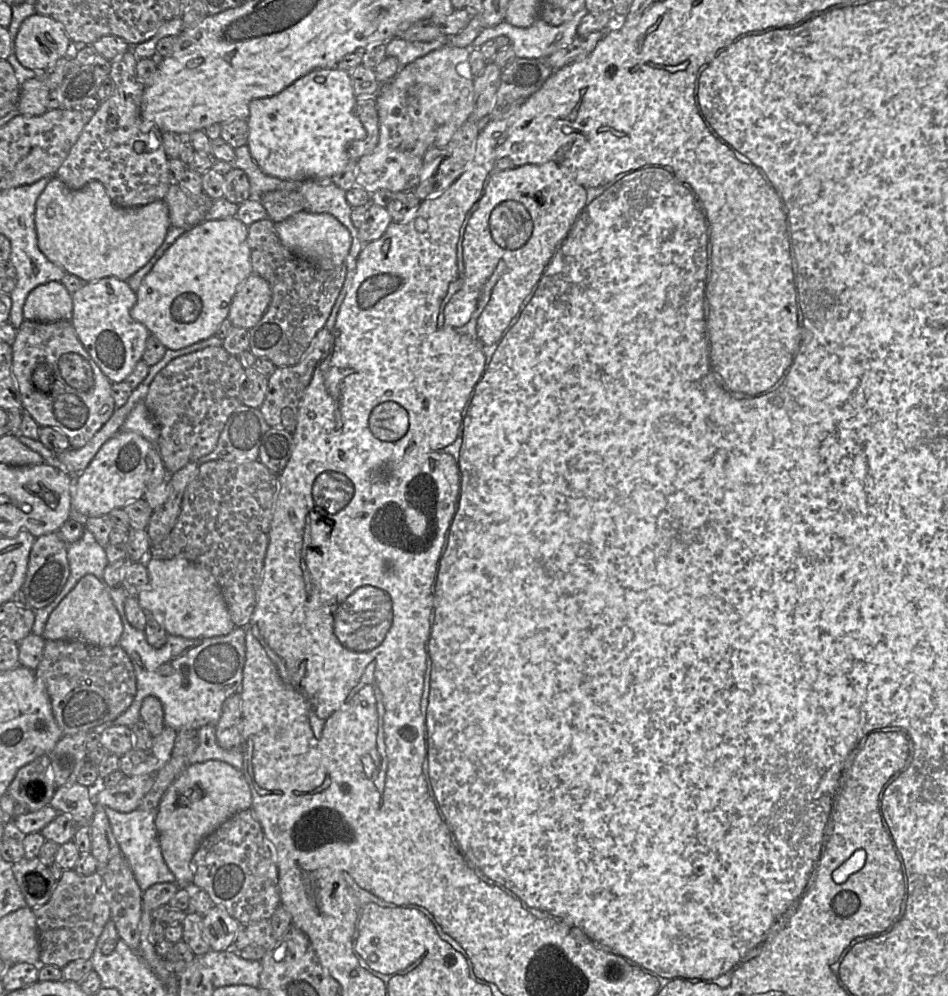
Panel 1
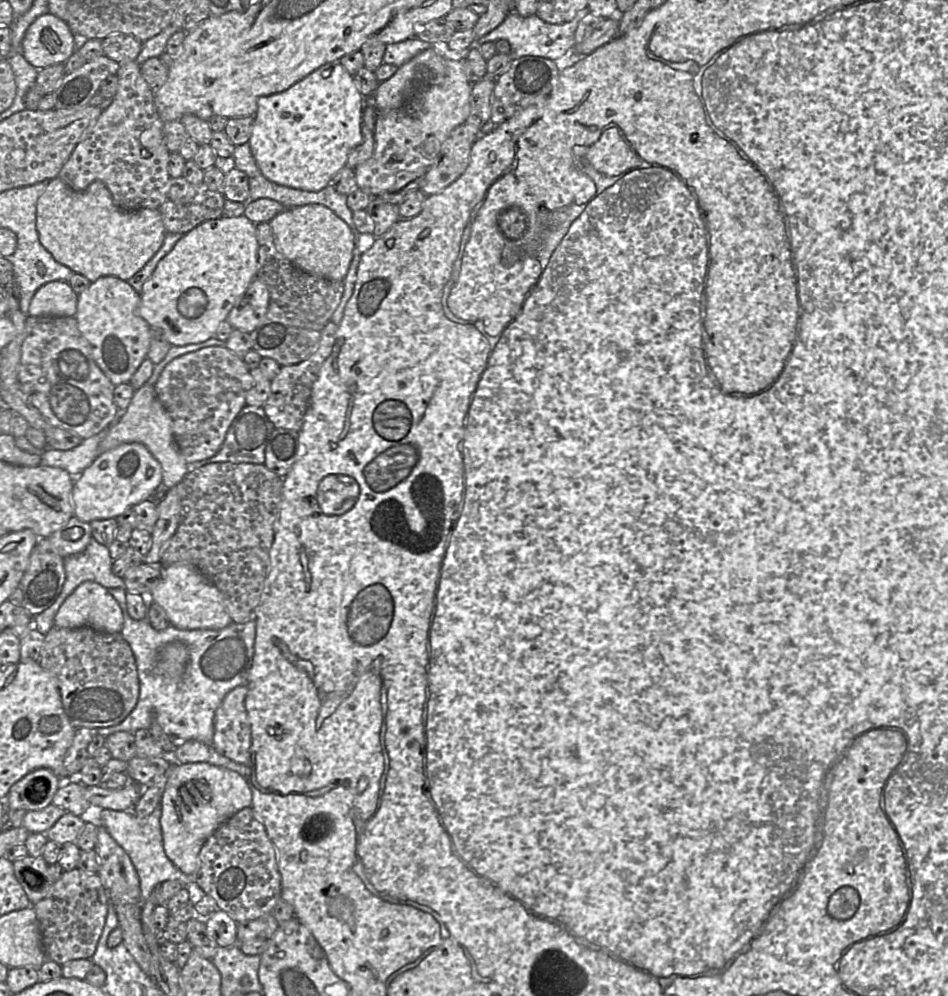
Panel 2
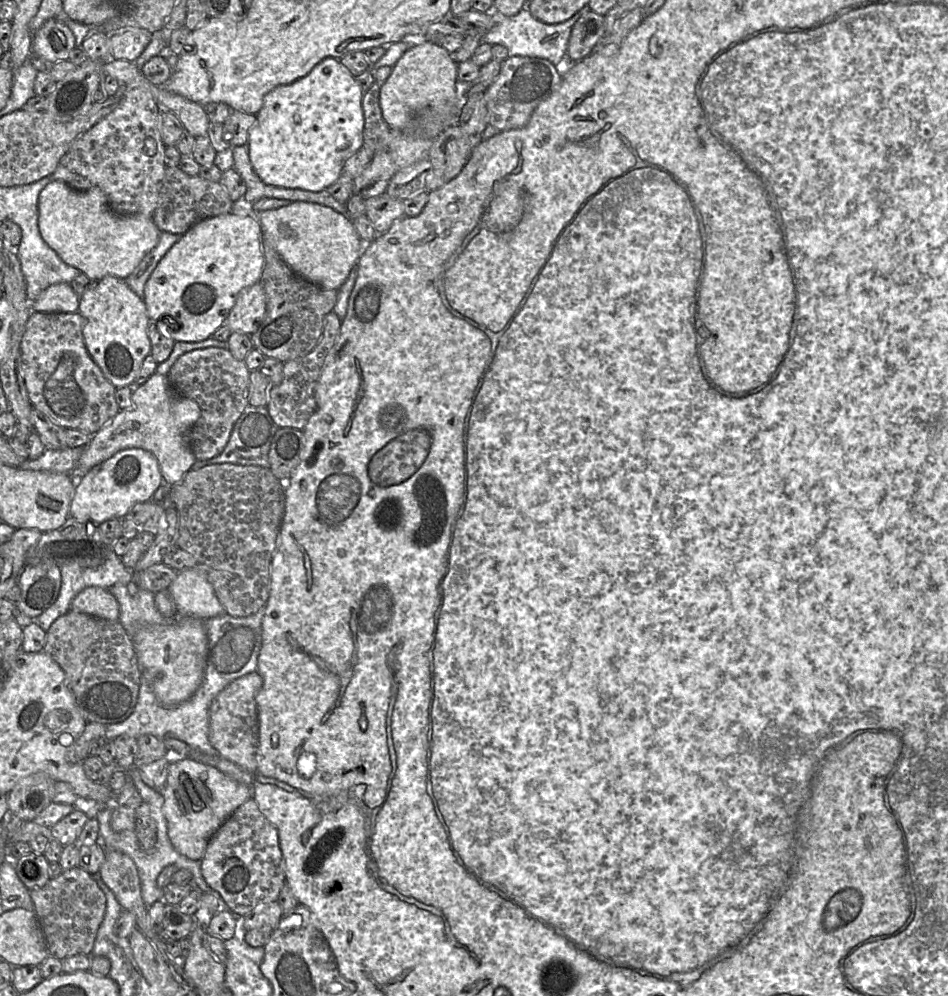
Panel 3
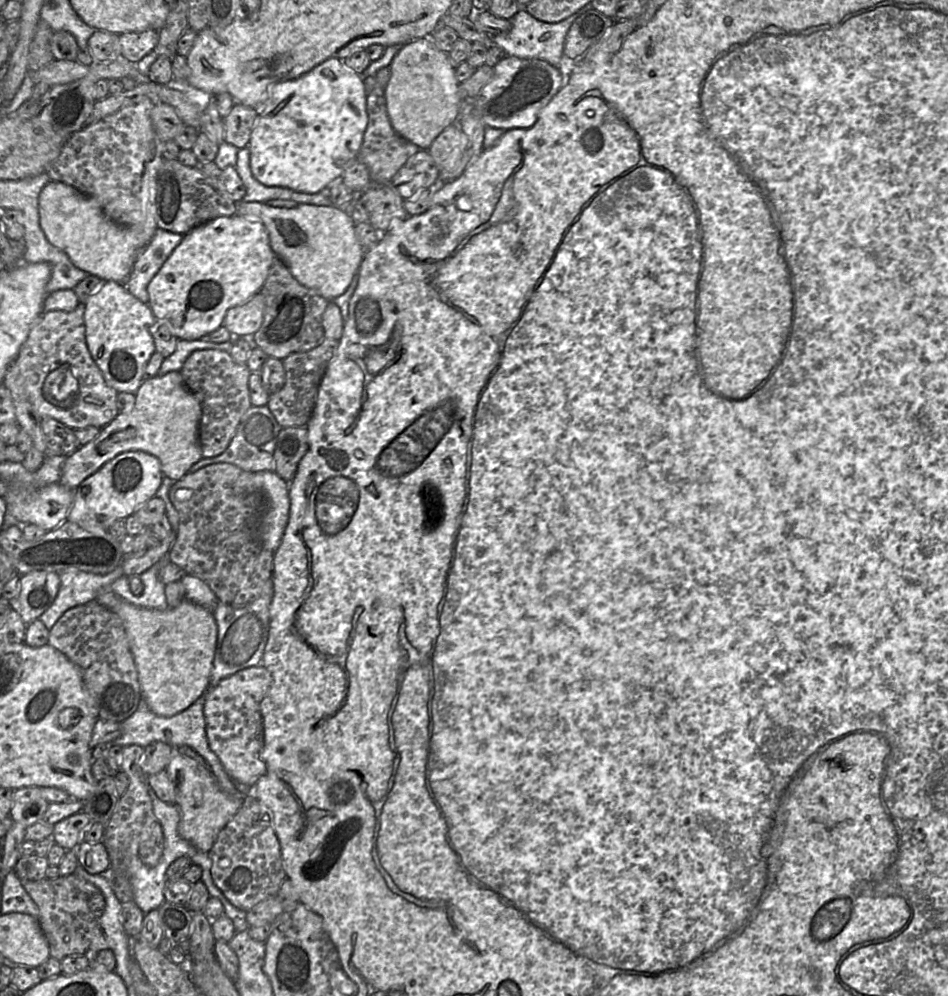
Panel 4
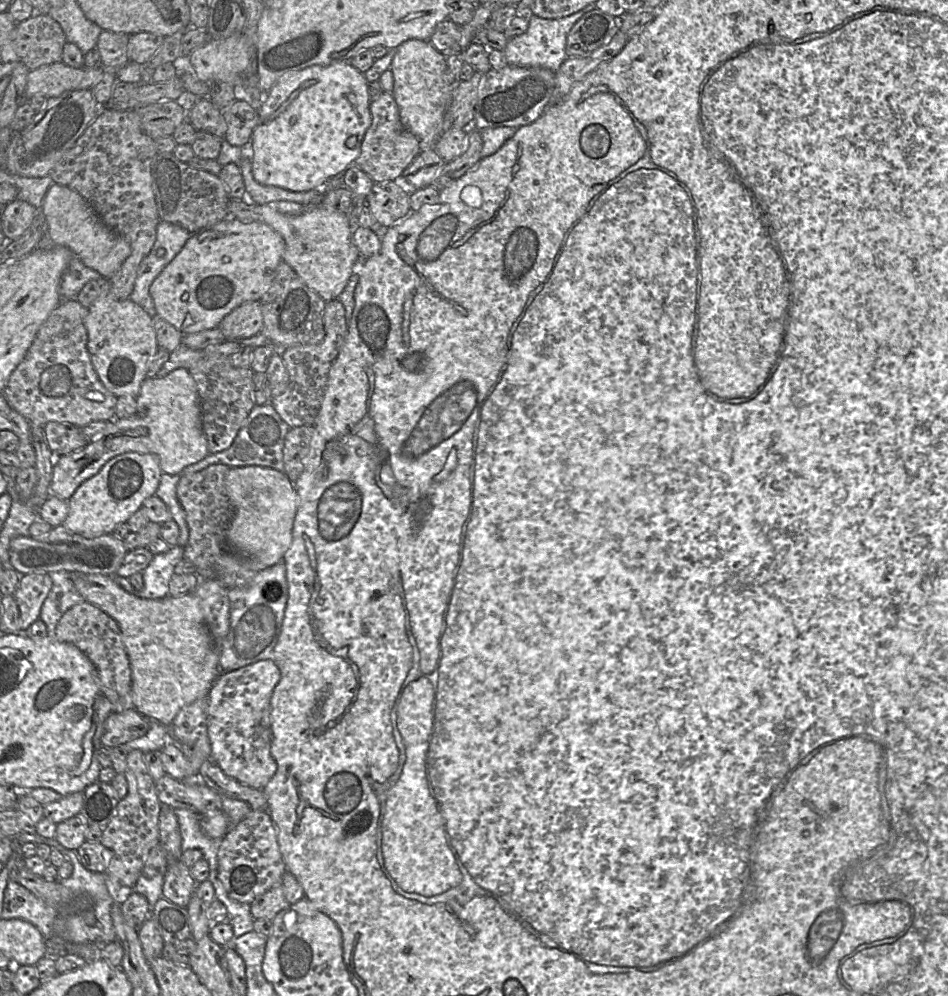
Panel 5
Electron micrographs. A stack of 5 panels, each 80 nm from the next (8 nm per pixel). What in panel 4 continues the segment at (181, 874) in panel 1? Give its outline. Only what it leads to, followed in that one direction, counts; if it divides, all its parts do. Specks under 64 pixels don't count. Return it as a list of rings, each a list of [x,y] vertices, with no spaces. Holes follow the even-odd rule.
[[[174,752],[165,771],[176,788],[175,805],[180,813],[178,834],[197,850],[208,853],[218,834],[237,813],[244,799],[233,798],[224,793],[209,767],[200,766],[178,752]]]

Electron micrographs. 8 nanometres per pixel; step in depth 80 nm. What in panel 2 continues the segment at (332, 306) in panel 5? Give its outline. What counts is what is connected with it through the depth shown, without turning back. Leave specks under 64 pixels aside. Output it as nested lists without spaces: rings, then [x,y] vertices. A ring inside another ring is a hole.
[[[329,321],[321,332],[319,343],[314,352],[298,364],[281,366],[278,375],[271,380],[270,395],[263,405],[263,409],[276,428],[285,428],[297,432],[301,430],[305,413],[310,405],[313,384],[323,363],[332,352],[337,328],[338,326],[335,323]]]

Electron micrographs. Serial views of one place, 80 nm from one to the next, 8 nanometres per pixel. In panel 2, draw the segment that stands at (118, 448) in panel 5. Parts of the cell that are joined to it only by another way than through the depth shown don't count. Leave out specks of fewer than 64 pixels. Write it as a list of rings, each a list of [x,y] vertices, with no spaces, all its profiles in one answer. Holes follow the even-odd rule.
[[[144,384],[134,392],[127,410],[117,410],[116,420],[109,426],[107,436],[99,445],[99,454],[128,443],[143,444],[158,460],[165,488],[177,485],[188,473],[188,464],[174,443],[172,419],[158,400],[153,385]]]

